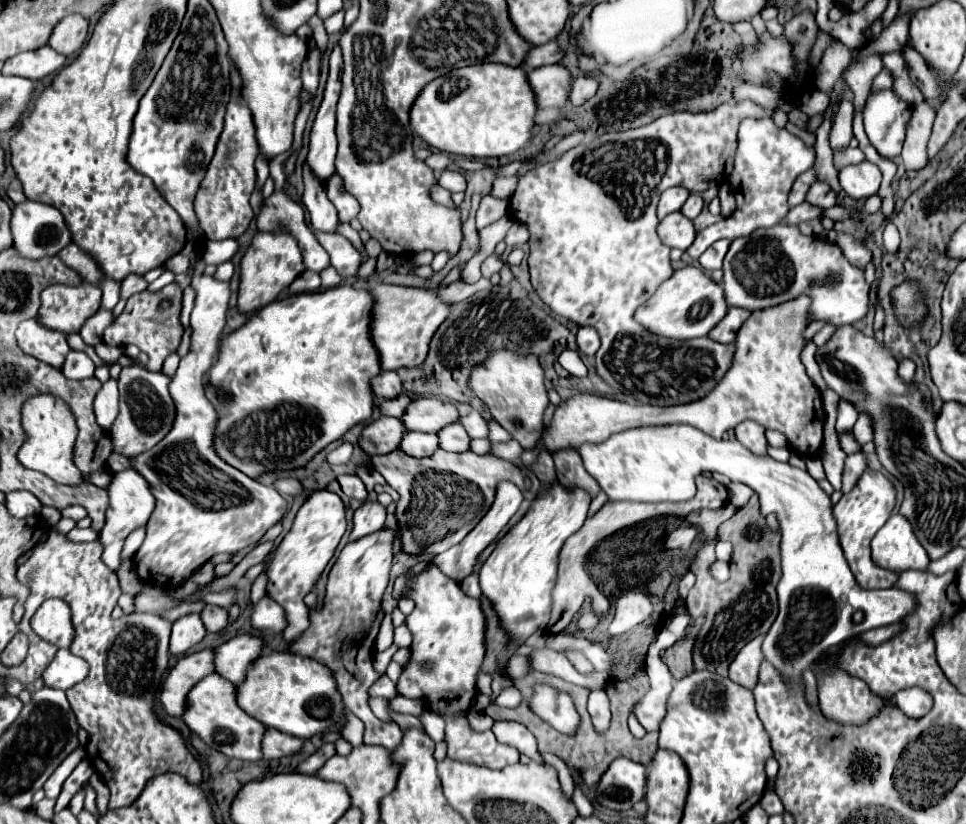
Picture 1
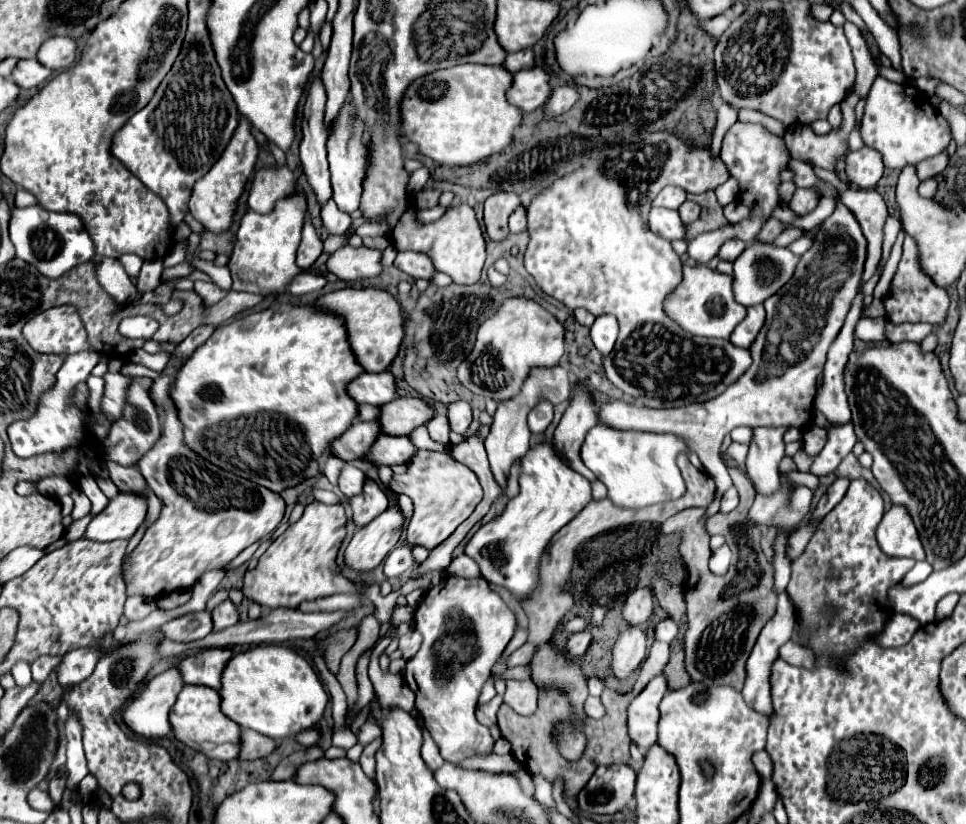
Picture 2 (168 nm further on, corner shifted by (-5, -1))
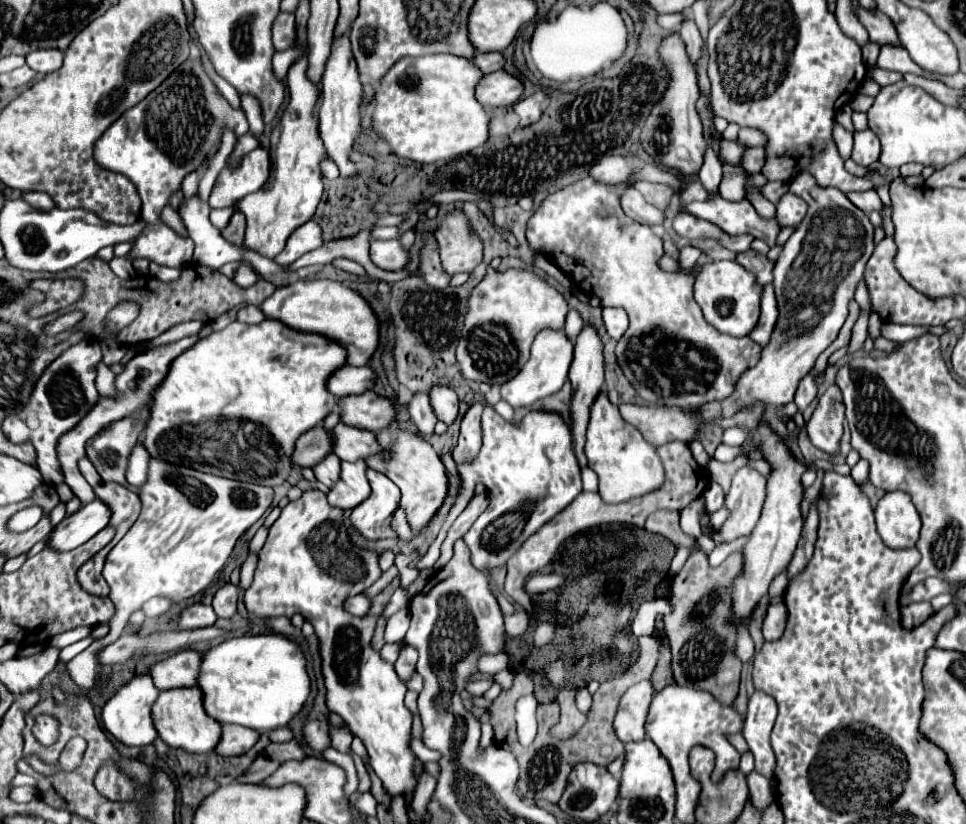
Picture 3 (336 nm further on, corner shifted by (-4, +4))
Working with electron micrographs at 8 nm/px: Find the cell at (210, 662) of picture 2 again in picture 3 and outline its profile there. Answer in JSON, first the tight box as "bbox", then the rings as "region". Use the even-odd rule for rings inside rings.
{"bbox":[150,649,202,691],"region":[[[186,649],[152,665],[150,675],[154,677],[154,685],[158,685],[160,691],[174,687],[194,687],[198,683],[200,665],[202,653]]]}

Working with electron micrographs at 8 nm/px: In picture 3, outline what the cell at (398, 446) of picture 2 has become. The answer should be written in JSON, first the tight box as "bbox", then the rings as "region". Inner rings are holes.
{"bbox":[332,425,382,461],"region":[[[336,425],[332,429],[334,437],[336,437],[336,447],[334,453],[342,459],[342,461],[358,461],[358,459],[366,459],[372,455],[378,455],[382,451],[382,445],[376,439],[376,433],[372,431],[362,431],[362,429],[354,429],[350,425]]]}

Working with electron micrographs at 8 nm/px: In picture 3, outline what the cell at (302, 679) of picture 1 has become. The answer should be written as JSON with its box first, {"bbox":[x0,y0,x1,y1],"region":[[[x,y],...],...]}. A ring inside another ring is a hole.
{"bbox":[198,635,310,733],"region":[[[252,635],[236,637],[212,647],[202,661],[198,687],[204,693],[204,709],[210,717],[224,723],[236,723],[242,727],[256,729],[260,733],[286,727],[306,705],[310,697],[310,677],[306,671],[306,659],[300,647],[283,635]]]}

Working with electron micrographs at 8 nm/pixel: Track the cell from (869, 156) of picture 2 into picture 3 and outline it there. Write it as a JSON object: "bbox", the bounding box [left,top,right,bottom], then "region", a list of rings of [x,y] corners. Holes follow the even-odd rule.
{"bbox":[852,129,880,167],"region":[[[866,129],[860,133],[854,133],[854,149],[852,149],[852,161],[862,167],[872,167],[878,163],[880,157],[880,141],[878,137]]]}

